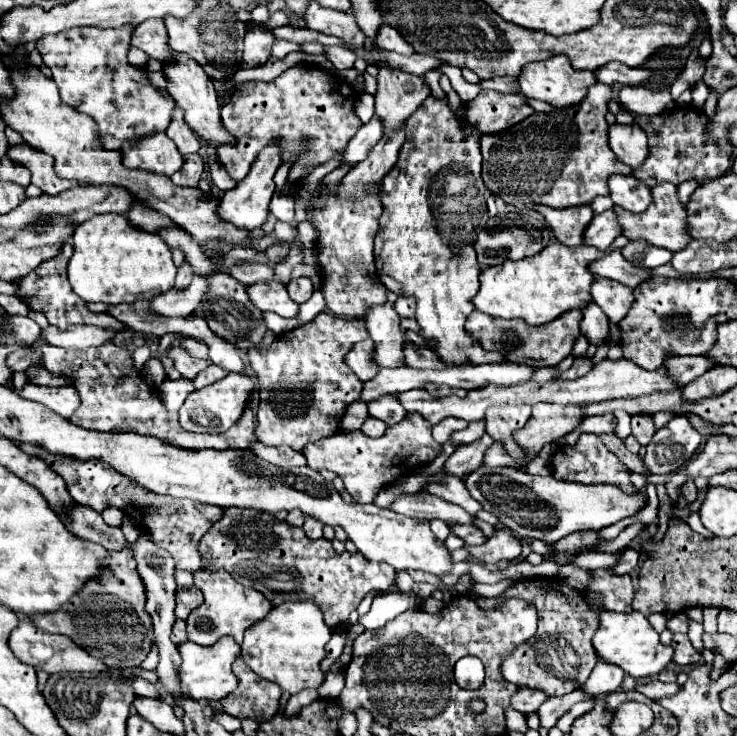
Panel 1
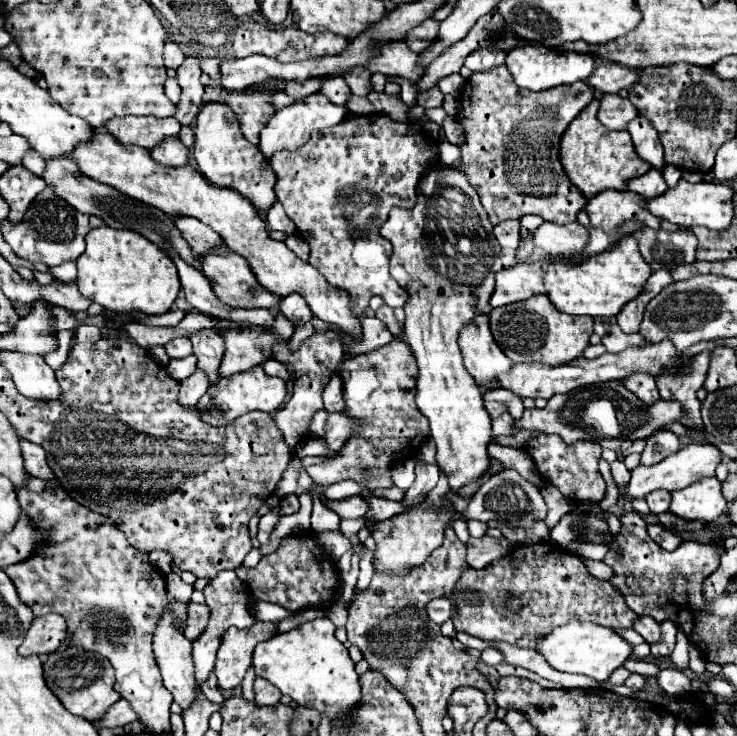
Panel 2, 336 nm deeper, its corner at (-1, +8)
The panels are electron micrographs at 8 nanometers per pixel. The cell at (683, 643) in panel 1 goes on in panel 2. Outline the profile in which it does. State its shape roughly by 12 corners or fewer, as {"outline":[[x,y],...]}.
{"outline":[[640,617],[634,623],[646,643],[658,643],[662,633],[656,619]]}

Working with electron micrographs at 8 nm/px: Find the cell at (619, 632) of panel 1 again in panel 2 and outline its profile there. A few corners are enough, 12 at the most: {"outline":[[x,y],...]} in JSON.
{"outline":[[582,621],[538,643],[554,669],[596,681],[632,657],[612,627]]}

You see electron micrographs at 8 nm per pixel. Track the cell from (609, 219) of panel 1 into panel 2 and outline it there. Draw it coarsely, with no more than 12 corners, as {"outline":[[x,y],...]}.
{"outline":[[544,221],[534,245],[548,255],[570,257],[586,247],[590,233],[576,221]]}

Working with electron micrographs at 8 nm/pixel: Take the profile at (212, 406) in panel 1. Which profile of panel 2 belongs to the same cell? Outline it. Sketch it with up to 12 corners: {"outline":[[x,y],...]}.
{"outline":[[262,367],[220,377],[196,409],[222,427],[254,409],[276,411],[284,379]]}

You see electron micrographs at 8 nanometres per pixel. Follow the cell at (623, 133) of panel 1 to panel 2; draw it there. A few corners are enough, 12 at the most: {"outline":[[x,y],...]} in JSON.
{"outline":[[620,95],[600,99],[598,119],[622,131],[638,109]]}

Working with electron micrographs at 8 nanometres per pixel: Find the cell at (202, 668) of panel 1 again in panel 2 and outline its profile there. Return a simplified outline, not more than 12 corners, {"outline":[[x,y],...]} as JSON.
{"outline":[[276,623],[230,627],[216,655],[220,689],[232,691],[250,667],[254,647]]}

